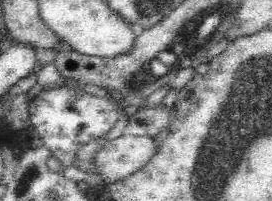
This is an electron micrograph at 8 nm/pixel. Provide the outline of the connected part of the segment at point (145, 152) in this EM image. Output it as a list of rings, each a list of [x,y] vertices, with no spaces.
[[[124,132],[120,137],[111,141],[100,142],[100,149],[93,159],[97,173],[103,177],[105,185],[124,179],[136,171],[140,171],[156,153],[156,141],[148,135],[130,135]]]

